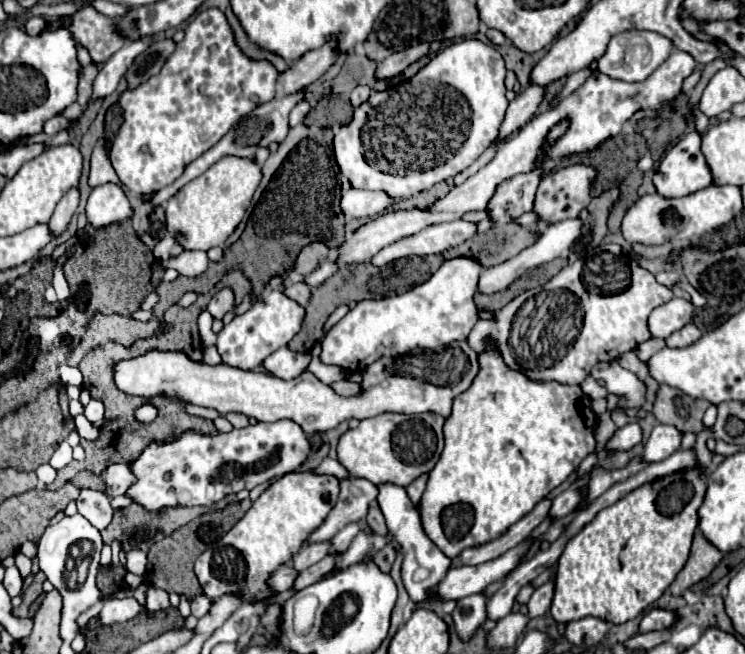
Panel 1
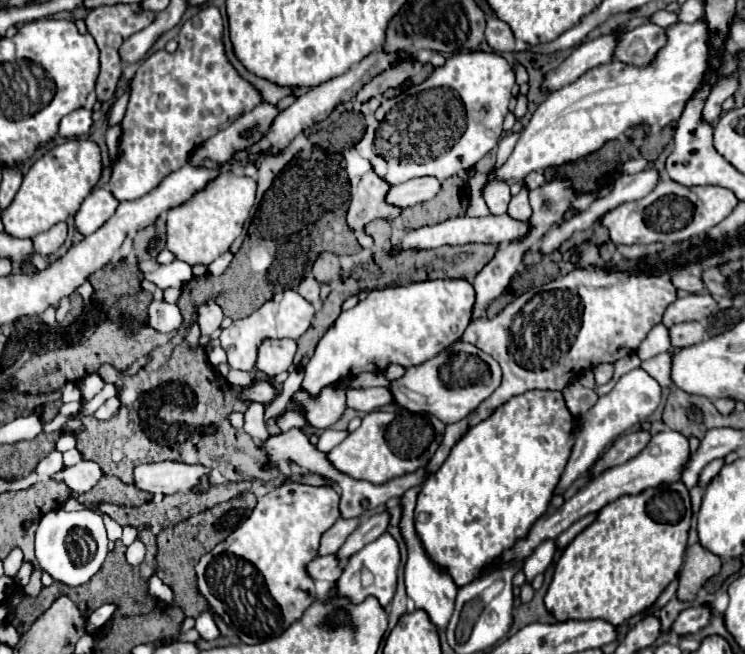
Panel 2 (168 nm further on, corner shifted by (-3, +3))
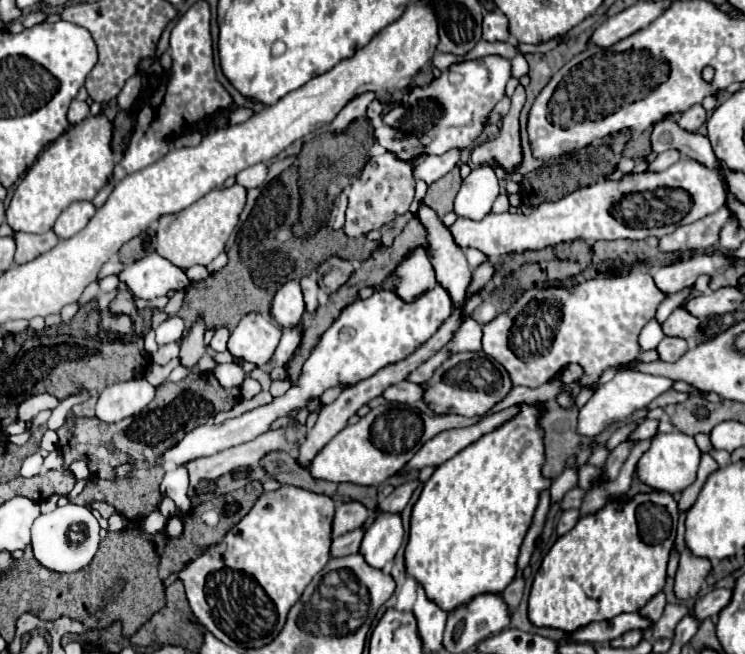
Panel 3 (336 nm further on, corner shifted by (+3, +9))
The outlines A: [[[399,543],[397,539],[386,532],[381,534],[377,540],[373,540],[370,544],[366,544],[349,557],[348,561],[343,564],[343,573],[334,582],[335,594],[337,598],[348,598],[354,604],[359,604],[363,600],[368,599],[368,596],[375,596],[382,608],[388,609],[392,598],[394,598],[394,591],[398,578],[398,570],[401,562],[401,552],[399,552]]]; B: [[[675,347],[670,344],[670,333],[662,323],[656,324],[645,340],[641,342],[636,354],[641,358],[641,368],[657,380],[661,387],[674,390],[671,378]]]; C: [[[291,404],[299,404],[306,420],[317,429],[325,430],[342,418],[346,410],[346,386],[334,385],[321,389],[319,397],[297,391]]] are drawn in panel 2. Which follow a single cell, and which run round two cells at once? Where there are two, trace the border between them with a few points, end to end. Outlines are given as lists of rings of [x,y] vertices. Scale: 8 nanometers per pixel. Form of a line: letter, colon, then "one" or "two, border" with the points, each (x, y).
A: one
B: two, border (672, 347), (657, 353), (642, 361)
C: one

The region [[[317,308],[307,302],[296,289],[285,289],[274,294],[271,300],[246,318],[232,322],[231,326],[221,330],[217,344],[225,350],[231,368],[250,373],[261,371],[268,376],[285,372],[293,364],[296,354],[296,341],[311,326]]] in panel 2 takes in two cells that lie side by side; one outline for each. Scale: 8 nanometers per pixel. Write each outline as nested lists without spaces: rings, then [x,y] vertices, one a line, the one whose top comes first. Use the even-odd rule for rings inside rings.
[[[285,289],[284,292],[274,294],[271,300],[261,305],[261,308],[250,316],[235,320],[231,326],[221,330],[217,344],[227,354],[227,365],[237,370],[253,373],[256,370],[257,349],[263,340],[289,338],[297,341],[311,326],[316,311],[316,306],[307,302],[296,289]]]
[[[289,338],[263,340],[257,349],[256,370],[265,373],[266,377],[287,371],[293,364],[296,349],[296,340]]]

